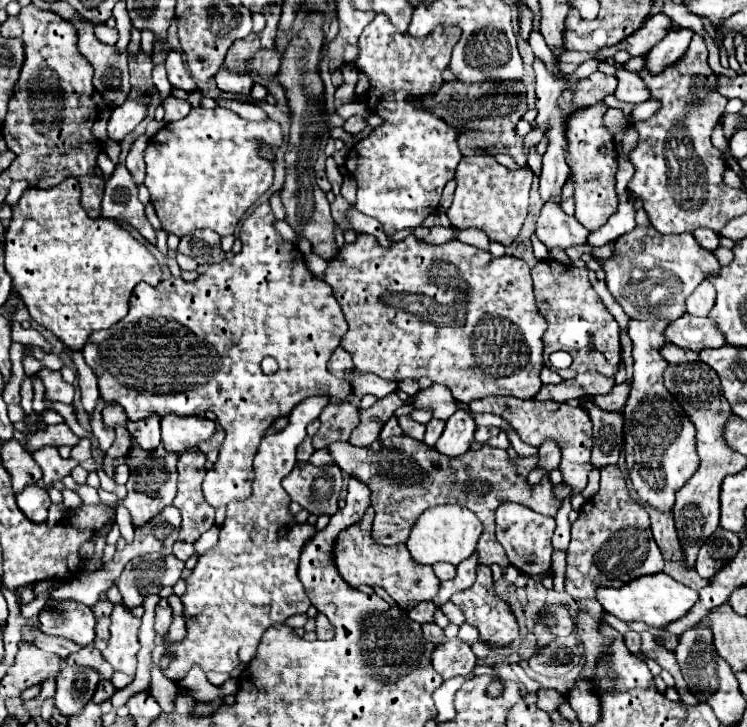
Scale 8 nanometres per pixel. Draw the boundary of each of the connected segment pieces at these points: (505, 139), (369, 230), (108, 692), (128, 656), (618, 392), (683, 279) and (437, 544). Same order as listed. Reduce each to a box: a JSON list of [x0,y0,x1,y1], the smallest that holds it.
[[422,80,528,168],[348,210,390,244],[92,680,116,704],[102,604,140,674],[584,382,630,412],[598,226,720,320],[406,506,482,566]]

